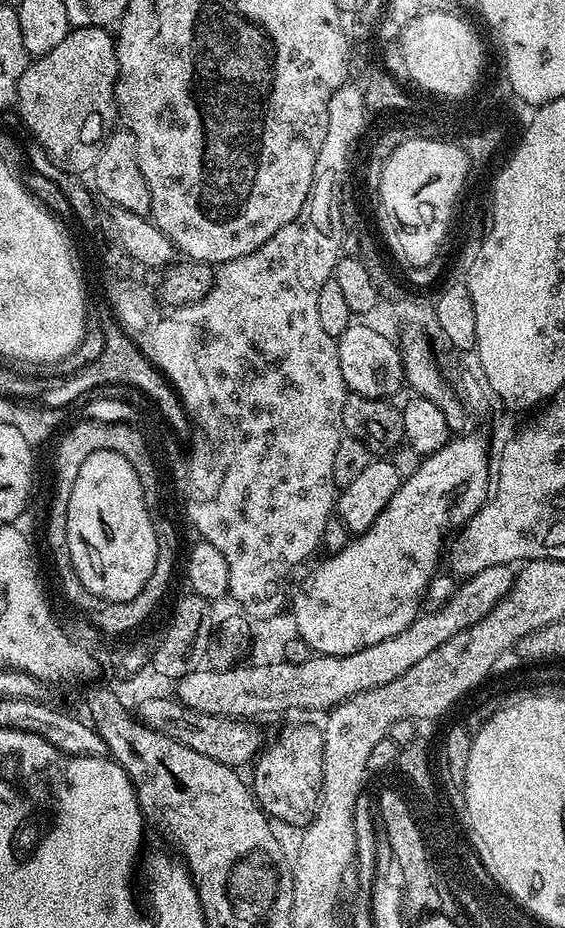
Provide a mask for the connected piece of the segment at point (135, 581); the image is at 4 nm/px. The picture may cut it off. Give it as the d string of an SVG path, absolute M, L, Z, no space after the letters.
M100 449L86 458L70 491L66 535L74 570L91 594L113 604L134 598L134 594L146 586L146 578L150 578L158 558L158 538L151 515L153 513L144 500L142 482L126 457L114 449Z

